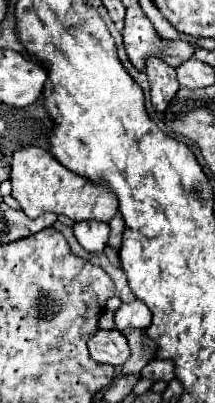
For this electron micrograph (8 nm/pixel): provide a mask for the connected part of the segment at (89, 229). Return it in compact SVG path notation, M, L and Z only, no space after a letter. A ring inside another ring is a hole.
M79 222L73 226L73 232L75 232L75 238L79 240L79 244L95 254L95 252L101 252L105 246L107 246L107 238L109 238L109 226L105 222Z

